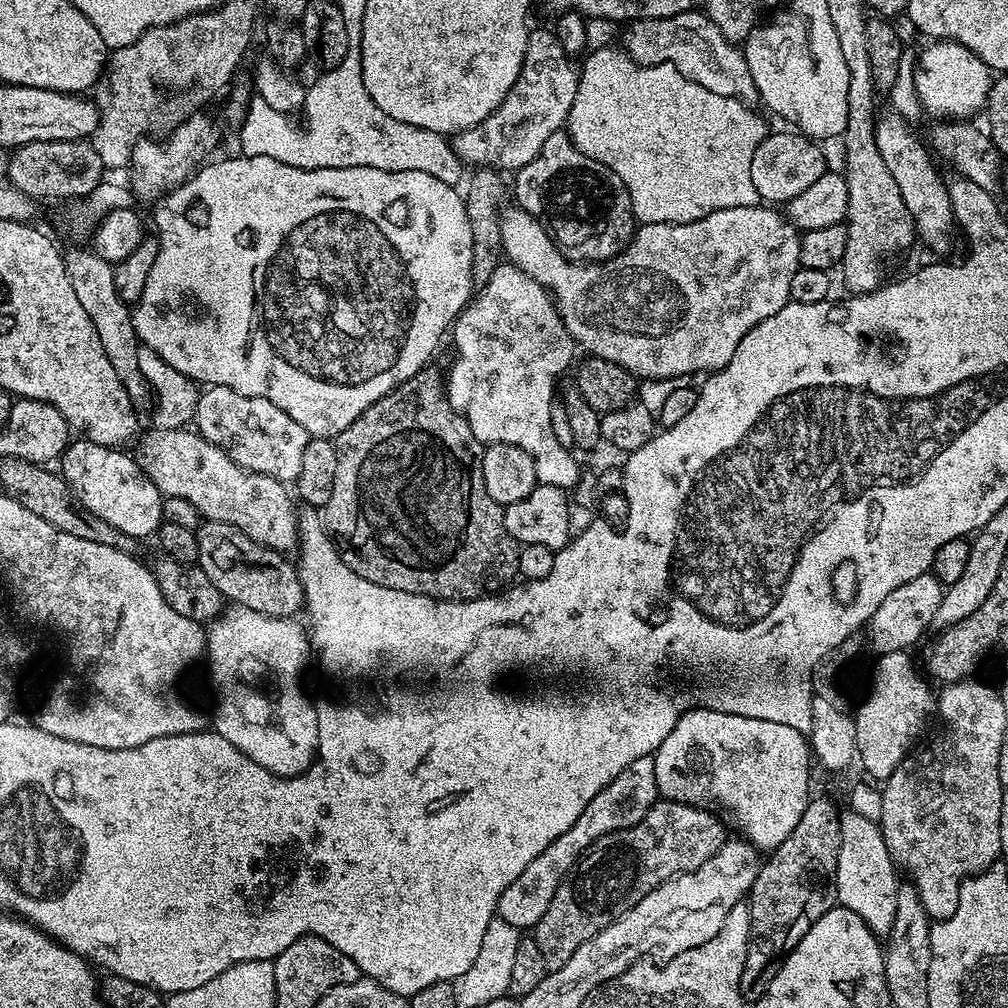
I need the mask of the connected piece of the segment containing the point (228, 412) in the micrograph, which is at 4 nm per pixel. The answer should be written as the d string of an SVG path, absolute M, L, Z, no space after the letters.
M217 384L201 391L194 428L203 440L221 448L235 464L247 472L266 474L281 482L296 481L302 470L302 454L310 439L308 431L298 426L298 422L294 422L286 410L274 406L274 402L238 394Z

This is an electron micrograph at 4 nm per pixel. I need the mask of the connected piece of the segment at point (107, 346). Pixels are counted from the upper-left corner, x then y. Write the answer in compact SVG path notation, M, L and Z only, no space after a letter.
M65 247L62 255L70 286L74 286L74 295L78 302L82 302L82 310L90 314L90 322L94 322L94 330L98 330L102 350L106 350L106 358L110 358L110 366L114 366L114 374L118 374L129 400L136 406L147 400L149 403L150 389L140 370L140 348L132 326L132 314L129 305L121 299L114 286L116 274L113 265L107 264L102 257L86 248Z

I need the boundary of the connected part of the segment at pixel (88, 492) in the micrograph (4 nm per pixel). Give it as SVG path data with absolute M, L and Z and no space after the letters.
M76 438L69 443L63 455L60 456L58 468L85 512L98 517L102 522L108 522L110 526L122 530L122 534L127 536L141 538L140 536L149 535L148 537L151 537L164 519L165 497L161 496L152 479L144 474L135 459L124 452L127 451L120 448L107 448L83 438Z

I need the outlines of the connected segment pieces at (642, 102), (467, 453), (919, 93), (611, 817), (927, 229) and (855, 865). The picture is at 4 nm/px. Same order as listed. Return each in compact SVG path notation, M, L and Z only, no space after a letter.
M619 47L600 48L597 52L587 53L588 61L584 68L579 69L580 81L578 90L574 94L574 106L570 106L566 131L568 136L590 158L602 162L620 181L626 186L630 194L632 203L632 215L636 217L640 224L685 224L695 220L703 220L706 214L726 210L727 208L755 208L758 204L758 197L754 190L753 179L750 178L750 162L753 161L754 150L758 149L759 144L770 132L770 128L764 125L764 120L760 116L752 113L753 109L735 100L733 96L723 96L714 94L706 90L706 86L698 86L694 82L687 80L672 64L655 64L654 66L642 66L634 62Z
M432 366L421 368L406 383L398 385L393 392L387 392L381 400L371 404L349 428L334 437L334 443L338 454L338 470L334 470L334 490L330 494L330 502L322 509L322 515L326 521L327 531L334 535L334 543L342 553L346 566L350 566L350 570L378 586L429 596L435 600L478 600L481 596L507 589L517 579L520 553L516 541L509 536L504 525L505 505L494 502L494 498L486 494L486 482L482 482L478 442L463 416L448 405L448 398L442 387L441 373L439 376Z
M953 40L932 42L928 49L920 56L916 64L916 96L920 104L929 112L932 118L951 118L956 122L964 122L975 112L983 113L988 103L988 91L992 88L993 73L969 48L955 44Z
M643 756L630 762L630 766L626 766L626 770L622 770L622 774L618 774L618 778L606 786L606 790L599 792L594 802L586 806L586 810L582 810L578 822L574 822L566 834L554 838L554 842L550 842L550 846L546 846L546 850L542 850L542 854L538 854L538 858L534 858L534 862L530 862L530 866L526 866L526 870L522 870L522 874L510 882L510 886L506 886L502 898L498 898L496 916L515 928L535 929L542 914L546 914L550 902L554 902L558 886L579 864L580 857L606 834L640 824L642 818L646 818L648 811L656 805L657 799L652 756Z
M884 111L876 117L876 137L882 162L886 162L890 174L894 174L894 182L898 182L902 202L906 202L906 210L910 210L912 221L916 224L917 237L921 241L924 239L936 252L946 251L948 235L951 234L952 228L954 229L950 194L945 179L936 176L936 170L932 166L933 157L925 141L923 144L912 133L911 126L898 113Z
M851 810L841 811L840 849L836 867L836 898L839 907L854 910L862 922L877 938L887 937L894 926L894 914L898 910L898 890L901 881L896 880L898 869L886 850L884 835L879 823L871 815Z

